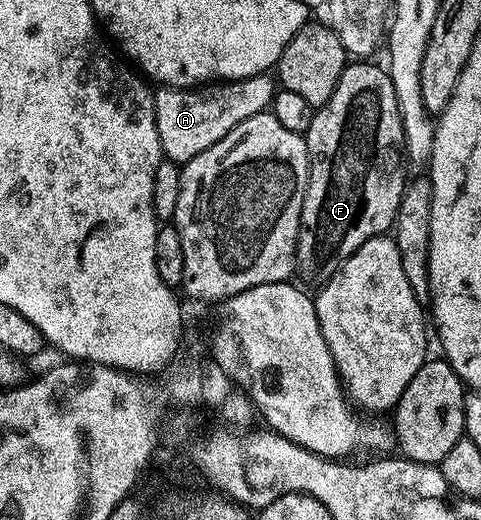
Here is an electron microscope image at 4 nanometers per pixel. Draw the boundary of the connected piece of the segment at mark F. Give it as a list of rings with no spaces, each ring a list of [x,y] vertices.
[[[352,61],[344,68],[342,77],[338,77],[338,85],[334,89],[334,93],[330,97],[330,101],[326,101],[326,105],[322,105],[313,114],[312,124],[306,132],[308,141],[308,184],[306,185],[306,197],[302,201],[302,213],[300,214],[300,232],[296,238],[296,264],[294,266],[295,274],[300,275],[299,282],[307,285],[312,289],[323,287],[326,281],[330,281],[330,277],[342,265],[342,261],[346,261],[346,257],[350,257],[350,253],[354,253],[354,249],[358,249],[358,245],[366,245],[366,241],[370,241],[370,237],[375,235],[383,235],[393,230],[396,214],[398,213],[398,205],[402,201],[402,193],[406,186],[406,174],[400,168],[400,155],[396,152],[396,146],[401,146],[404,131],[403,122],[400,120],[400,111],[398,98],[395,96],[394,85],[391,83],[391,77],[383,66],[375,67],[374,64],[368,63],[372,61]]]

